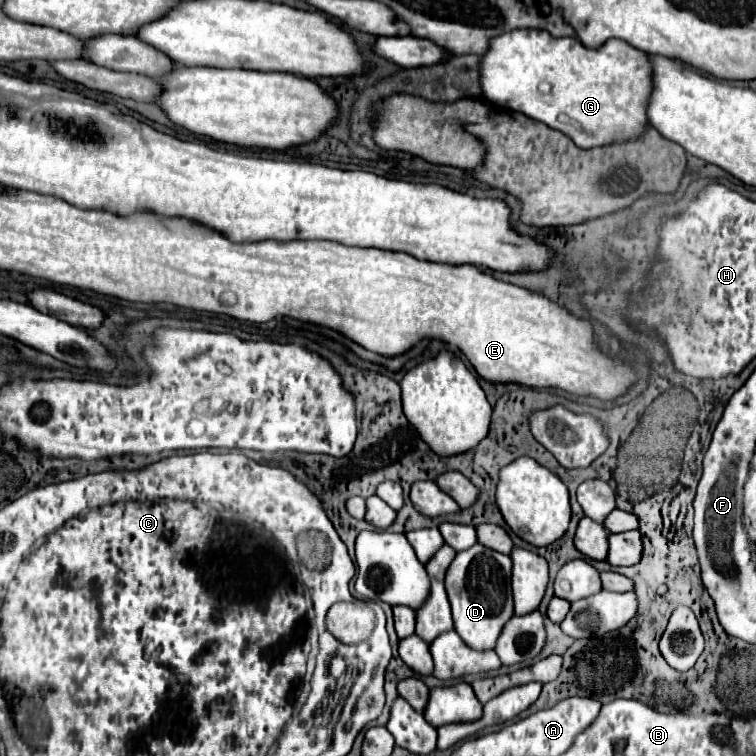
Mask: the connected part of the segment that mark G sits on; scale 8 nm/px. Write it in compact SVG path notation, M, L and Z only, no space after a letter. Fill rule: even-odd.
M521 28L491 38L487 54L481 56L481 90L489 102L561 130L579 148L595 148L623 142L643 132L643 126L647 124L645 106L651 92L651 64L645 58L645 52L617 38L609 38L599 48L587 48L577 38L553 38L545 30ZM545 80L551 84L549 94L539 92L539 84Z

